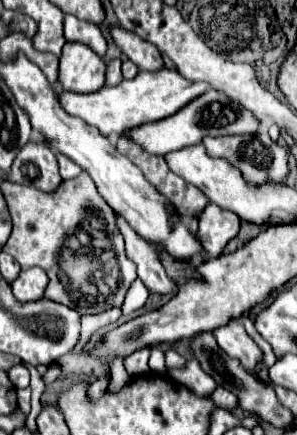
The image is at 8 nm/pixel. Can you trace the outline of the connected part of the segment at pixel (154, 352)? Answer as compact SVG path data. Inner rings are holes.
M151 348L149 366L151 366L151 370L159 370L159 372L163 372L163 366L165 366L165 355L160 348Z

